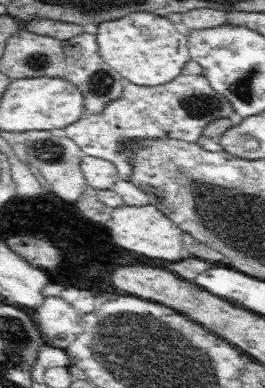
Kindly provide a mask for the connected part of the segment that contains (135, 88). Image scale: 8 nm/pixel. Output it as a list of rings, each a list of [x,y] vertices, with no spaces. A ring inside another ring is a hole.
[[[181,73],[166,84],[155,87],[143,87],[126,81],[119,97],[108,101],[99,113],[85,114],[81,120],[66,126],[65,135],[75,141],[84,156],[89,155],[111,161],[117,167],[120,180],[123,180],[130,173],[130,165],[124,163],[123,156],[116,154],[118,150],[115,150],[115,142],[120,137],[173,138],[197,143],[199,137],[203,135],[203,128],[221,118],[237,118],[227,99],[213,91],[203,75]]]

